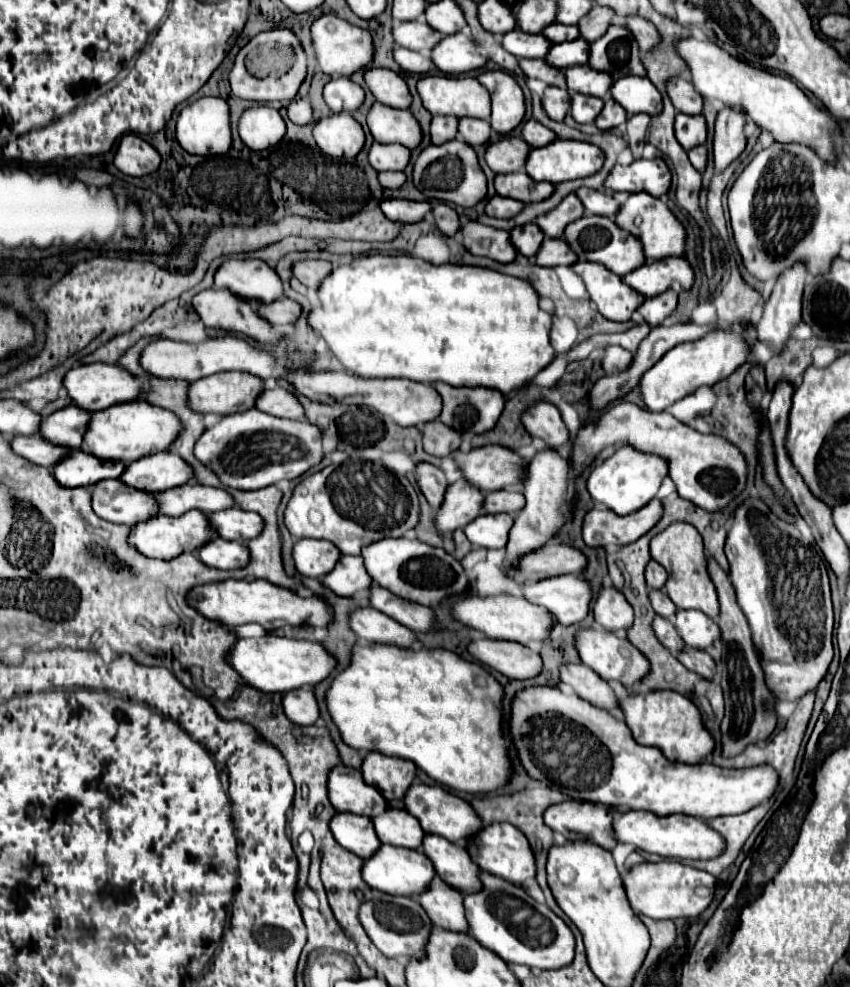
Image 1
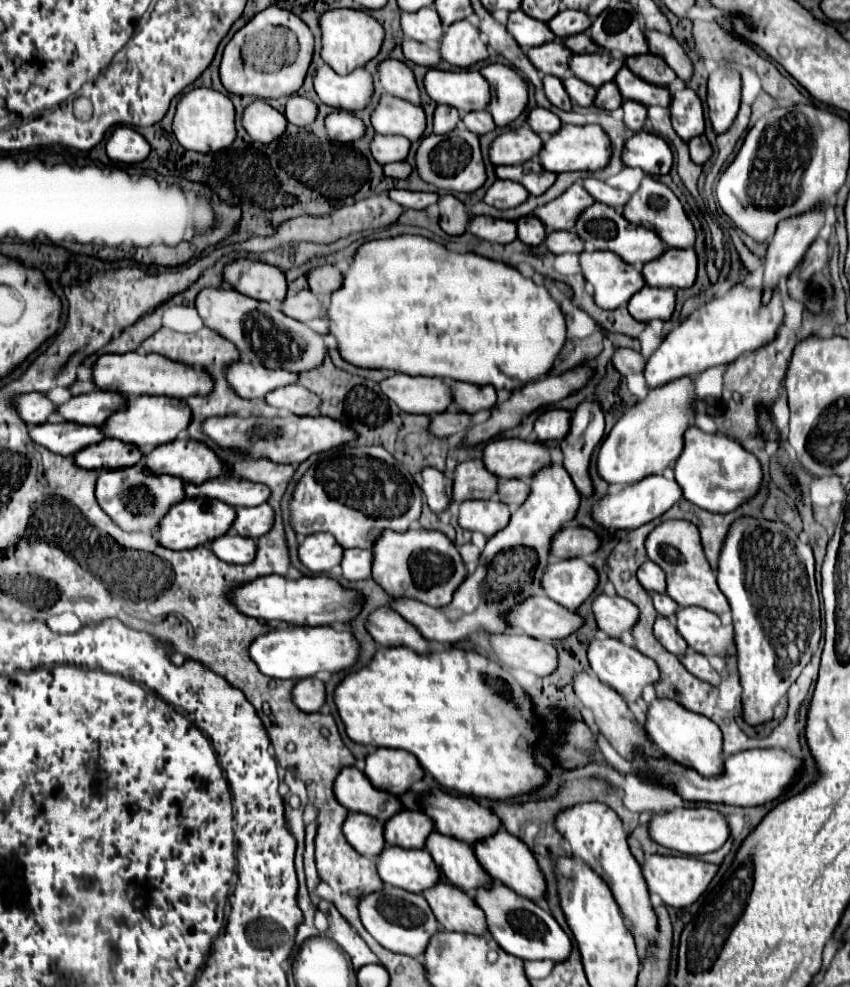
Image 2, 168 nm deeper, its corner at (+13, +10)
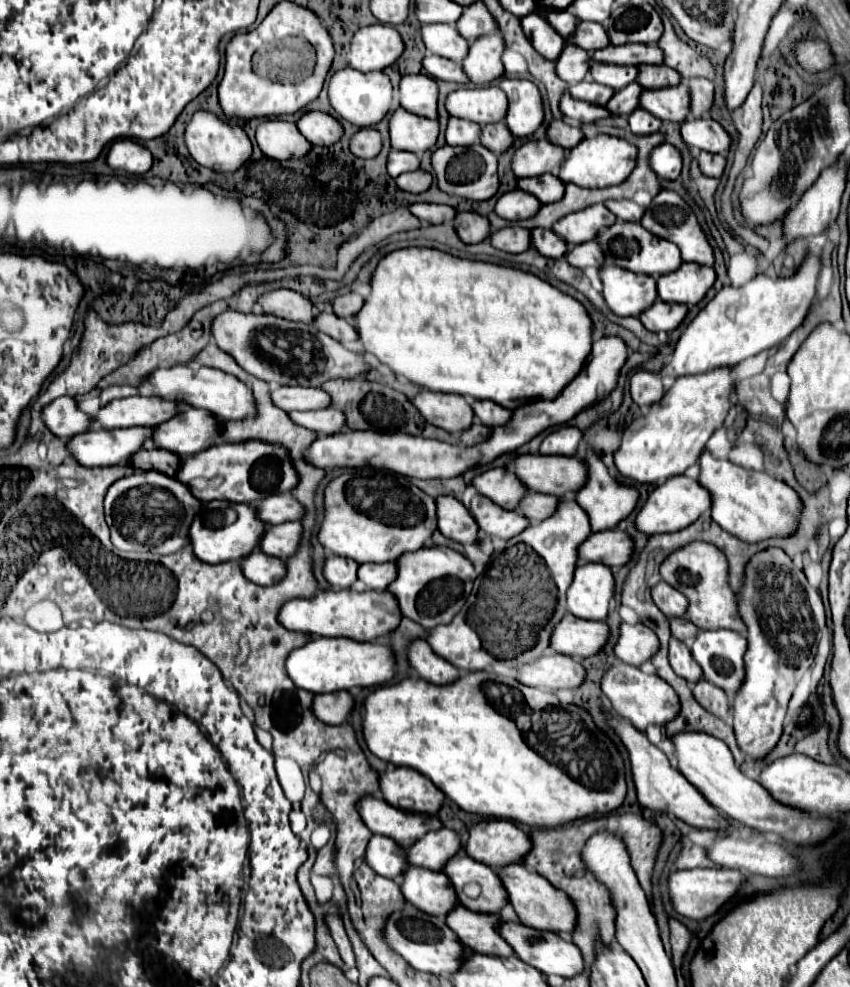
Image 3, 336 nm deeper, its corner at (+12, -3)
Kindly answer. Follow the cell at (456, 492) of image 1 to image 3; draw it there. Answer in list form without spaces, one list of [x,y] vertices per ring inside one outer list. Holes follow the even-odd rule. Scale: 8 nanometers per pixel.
[[[490,469],[472,479],[472,487],[478,495],[488,497],[502,509],[516,509],[518,501],[524,497],[526,487],[516,479],[516,475],[508,469]]]

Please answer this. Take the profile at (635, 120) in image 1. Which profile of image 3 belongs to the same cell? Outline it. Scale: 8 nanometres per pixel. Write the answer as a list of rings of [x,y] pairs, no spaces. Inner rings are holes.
[[[634,109],[634,113],[630,113],[628,117],[628,123],[636,135],[652,135],[662,125],[662,121],[652,113],[648,113],[646,109]]]

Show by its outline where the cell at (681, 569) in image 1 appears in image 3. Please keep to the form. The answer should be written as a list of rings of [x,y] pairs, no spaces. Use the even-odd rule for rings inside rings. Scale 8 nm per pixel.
[[[694,541],[682,549],[676,549],[662,561],[660,577],[688,599],[684,617],[698,629],[732,629],[740,635],[746,635],[746,625],[736,613],[736,595],[728,587],[726,557],[724,553],[718,553],[714,545]]]

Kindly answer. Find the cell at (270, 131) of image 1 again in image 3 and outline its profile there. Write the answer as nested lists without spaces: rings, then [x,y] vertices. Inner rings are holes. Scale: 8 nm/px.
[[[280,119],[260,123],[256,127],[256,143],[266,157],[276,161],[304,157],[310,151],[310,143],[300,135],[296,125]]]

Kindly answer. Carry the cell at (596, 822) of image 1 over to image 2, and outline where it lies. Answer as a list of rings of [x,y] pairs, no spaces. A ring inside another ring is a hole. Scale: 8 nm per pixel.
[[[585,802],[577,804],[569,810],[563,810],[555,820],[557,830],[561,836],[569,842],[573,856],[581,862],[585,862],[595,874],[599,874],[605,884],[609,884],[609,890],[623,914],[623,918],[631,924],[633,938],[643,944],[645,948],[655,944],[657,936],[657,914],[649,900],[647,882],[641,874],[641,866],[633,858],[629,846],[627,846],[627,834],[623,830],[621,818],[605,804],[601,802]]]

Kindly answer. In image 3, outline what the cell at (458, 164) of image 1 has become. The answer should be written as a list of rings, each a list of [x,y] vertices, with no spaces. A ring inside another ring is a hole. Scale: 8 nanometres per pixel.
[[[444,145],[432,153],[432,169],[438,179],[438,189],[448,195],[456,195],[472,201],[486,201],[498,191],[496,165],[498,165],[496,155],[482,145],[470,145],[470,147]]]

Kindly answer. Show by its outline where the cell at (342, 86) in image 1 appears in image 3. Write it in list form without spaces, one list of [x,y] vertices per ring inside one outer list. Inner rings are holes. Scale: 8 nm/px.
[[[346,67],[342,71],[336,71],[328,79],[328,99],[338,117],[350,121],[356,127],[370,127],[376,125],[388,113],[392,103],[392,85],[388,75],[384,75],[382,71],[360,73]]]

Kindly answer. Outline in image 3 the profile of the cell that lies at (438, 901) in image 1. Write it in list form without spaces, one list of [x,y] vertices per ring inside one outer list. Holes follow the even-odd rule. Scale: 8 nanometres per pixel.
[[[456,905],[446,917],[446,925],[458,935],[458,939],[464,947],[472,949],[474,953],[508,957],[508,955],[512,955],[512,949],[498,935],[498,931],[496,931],[498,921],[500,921],[498,915],[476,913],[462,905]]]

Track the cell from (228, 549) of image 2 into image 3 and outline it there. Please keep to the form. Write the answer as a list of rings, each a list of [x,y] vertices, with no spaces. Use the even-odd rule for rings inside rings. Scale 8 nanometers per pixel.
[[[258,549],[240,559],[240,569],[248,581],[258,585],[274,585],[284,577],[284,571],[286,571],[282,559],[264,555]]]

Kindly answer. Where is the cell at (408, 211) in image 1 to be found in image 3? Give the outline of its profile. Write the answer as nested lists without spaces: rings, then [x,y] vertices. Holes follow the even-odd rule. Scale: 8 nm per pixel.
[[[416,203],[410,205],[410,213],[414,213],[414,217],[418,217],[420,221],[438,225],[438,223],[448,223],[450,219],[454,219],[456,211],[448,205],[432,205],[432,203]]]

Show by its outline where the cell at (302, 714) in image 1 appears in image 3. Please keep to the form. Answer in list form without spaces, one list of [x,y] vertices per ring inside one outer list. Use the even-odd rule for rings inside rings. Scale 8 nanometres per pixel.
[[[334,691],[334,693],[322,693],[314,697],[312,713],[316,719],[320,719],[326,725],[340,725],[346,721],[350,709],[352,709],[352,695],[348,691]]]

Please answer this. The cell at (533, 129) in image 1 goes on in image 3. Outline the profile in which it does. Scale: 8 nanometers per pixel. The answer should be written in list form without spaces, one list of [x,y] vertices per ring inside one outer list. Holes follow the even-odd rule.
[[[552,121],[550,125],[548,125],[548,129],[546,129],[546,137],[550,139],[550,143],[554,143],[554,145],[558,145],[558,147],[562,147],[562,149],[572,149],[574,145],[578,145],[578,141],[584,137],[582,135],[582,131],[580,131],[580,127],[570,127],[570,125],[566,125],[566,123],[562,123],[562,121]]]

